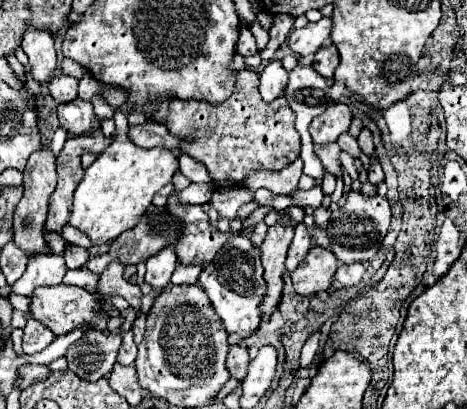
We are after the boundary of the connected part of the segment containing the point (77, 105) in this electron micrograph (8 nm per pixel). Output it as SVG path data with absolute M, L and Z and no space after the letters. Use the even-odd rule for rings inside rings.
M73 100L67 104L57 106L57 116L61 126L69 134L83 134L83 132L93 132L99 128L99 120L93 112L93 106L89 100Z

